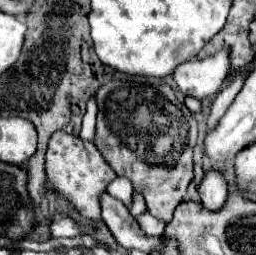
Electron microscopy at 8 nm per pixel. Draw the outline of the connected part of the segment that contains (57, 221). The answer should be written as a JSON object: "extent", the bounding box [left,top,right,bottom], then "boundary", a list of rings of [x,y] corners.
{"extent":[49,213,83,237],"boundary":[[[59,213],[53,215],[49,231],[51,231],[51,237],[81,237],[83,235],[83,231],[75,219],[63,217]]]}

